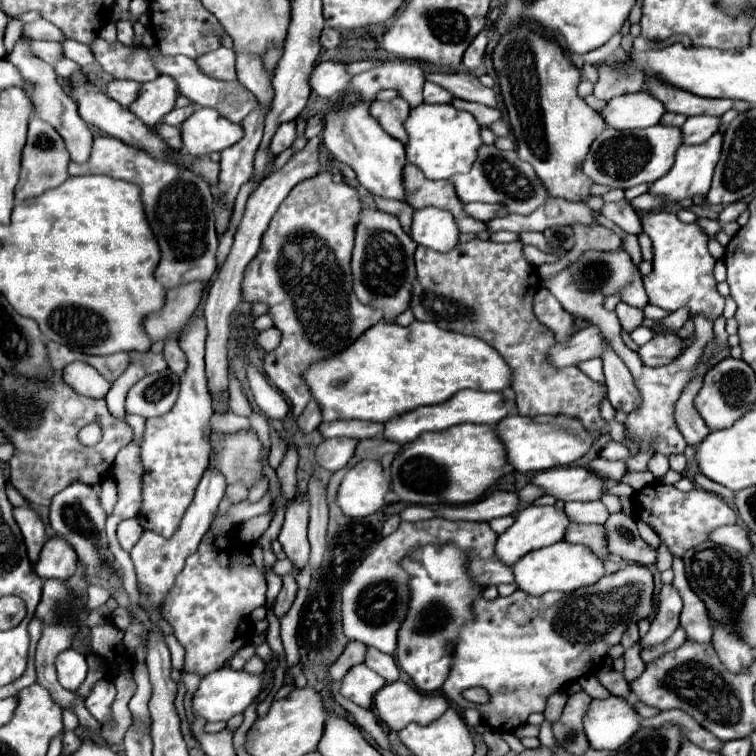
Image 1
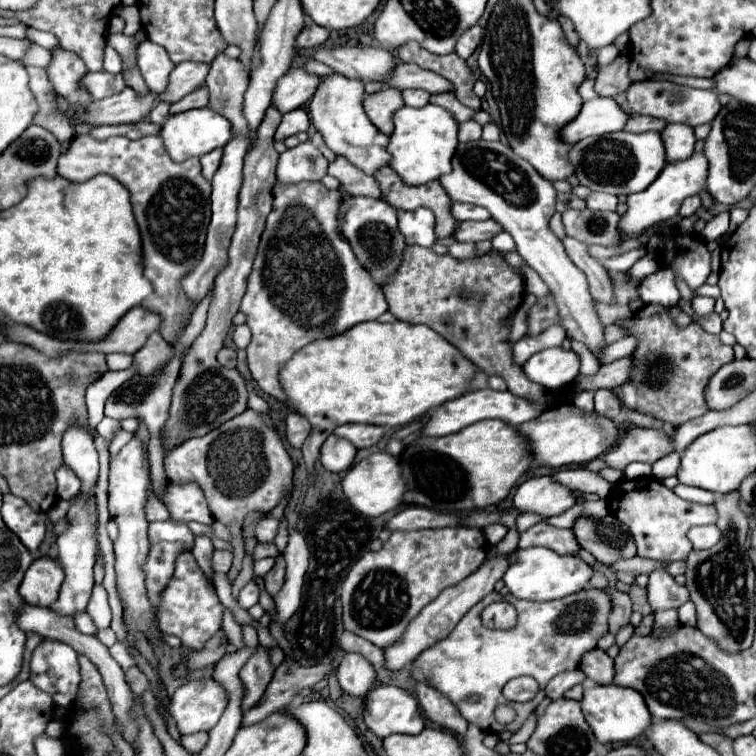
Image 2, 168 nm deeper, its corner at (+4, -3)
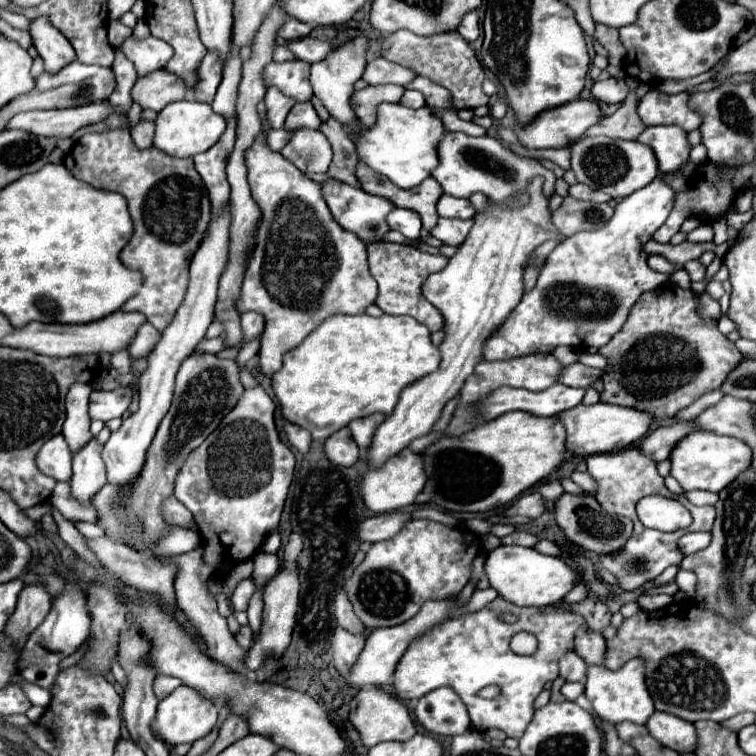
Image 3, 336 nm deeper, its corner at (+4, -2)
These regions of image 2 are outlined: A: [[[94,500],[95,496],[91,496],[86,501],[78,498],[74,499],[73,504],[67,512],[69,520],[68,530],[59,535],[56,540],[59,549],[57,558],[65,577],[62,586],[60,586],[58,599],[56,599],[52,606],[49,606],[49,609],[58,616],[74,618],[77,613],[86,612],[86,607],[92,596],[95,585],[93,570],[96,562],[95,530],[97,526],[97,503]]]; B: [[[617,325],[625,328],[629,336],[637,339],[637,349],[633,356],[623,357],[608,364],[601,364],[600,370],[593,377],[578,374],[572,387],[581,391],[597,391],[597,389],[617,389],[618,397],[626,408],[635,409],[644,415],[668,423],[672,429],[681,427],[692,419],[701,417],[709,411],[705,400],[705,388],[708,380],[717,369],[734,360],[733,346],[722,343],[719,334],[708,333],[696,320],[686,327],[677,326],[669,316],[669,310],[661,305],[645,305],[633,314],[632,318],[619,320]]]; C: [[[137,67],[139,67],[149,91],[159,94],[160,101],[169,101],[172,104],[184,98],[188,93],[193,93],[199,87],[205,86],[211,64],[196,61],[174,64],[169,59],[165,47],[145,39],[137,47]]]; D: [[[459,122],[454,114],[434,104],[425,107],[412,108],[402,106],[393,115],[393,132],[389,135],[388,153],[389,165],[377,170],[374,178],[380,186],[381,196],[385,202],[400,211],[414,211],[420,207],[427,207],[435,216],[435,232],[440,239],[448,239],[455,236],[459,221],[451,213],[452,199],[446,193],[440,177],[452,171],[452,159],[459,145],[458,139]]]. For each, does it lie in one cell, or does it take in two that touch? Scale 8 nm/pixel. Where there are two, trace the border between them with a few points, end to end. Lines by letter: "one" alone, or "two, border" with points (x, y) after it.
A: one
B: two, border (633, 356), (630, 376), (620, 386), (615, 388)
C: two, border (176, 64), (168, 75), (167, 87), (159, 94)
D: two, border (388, 166), (395, 171), (404, 183), (409, 185), (423, 184), (435, 179), (439, 180)

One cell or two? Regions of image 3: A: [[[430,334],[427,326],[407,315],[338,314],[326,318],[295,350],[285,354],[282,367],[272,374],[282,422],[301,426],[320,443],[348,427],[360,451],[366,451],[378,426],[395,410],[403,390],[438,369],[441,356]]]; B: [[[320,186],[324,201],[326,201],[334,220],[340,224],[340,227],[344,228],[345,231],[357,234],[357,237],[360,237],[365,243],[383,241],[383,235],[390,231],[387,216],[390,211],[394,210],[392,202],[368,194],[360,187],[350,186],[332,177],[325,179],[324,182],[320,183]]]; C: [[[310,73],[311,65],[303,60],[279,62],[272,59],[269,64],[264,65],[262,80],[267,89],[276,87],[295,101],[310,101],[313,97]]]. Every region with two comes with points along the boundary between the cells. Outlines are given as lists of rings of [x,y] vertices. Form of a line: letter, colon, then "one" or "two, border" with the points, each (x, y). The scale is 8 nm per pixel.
A: two, border (386, 415), (382, 412), (374, 412), (368, 416), (350, 421), (347, 424), (348, 426)
B: one
C: one

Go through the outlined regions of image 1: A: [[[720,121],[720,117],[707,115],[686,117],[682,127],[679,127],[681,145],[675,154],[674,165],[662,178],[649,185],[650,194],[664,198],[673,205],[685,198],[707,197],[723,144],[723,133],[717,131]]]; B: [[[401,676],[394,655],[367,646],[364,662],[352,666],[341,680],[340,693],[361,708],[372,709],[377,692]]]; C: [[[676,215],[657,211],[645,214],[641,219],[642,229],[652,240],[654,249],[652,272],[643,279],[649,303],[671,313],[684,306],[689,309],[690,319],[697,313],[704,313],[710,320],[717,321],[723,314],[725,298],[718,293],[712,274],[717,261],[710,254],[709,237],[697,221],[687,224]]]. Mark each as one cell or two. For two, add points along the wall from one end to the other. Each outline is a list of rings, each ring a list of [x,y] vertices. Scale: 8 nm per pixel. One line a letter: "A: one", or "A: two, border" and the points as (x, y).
A: two, border (717, 132), (700, 143), (683, 143), (681, 145)
B: two, border (362, 663), (373, 669), (387, 682)
C: one

